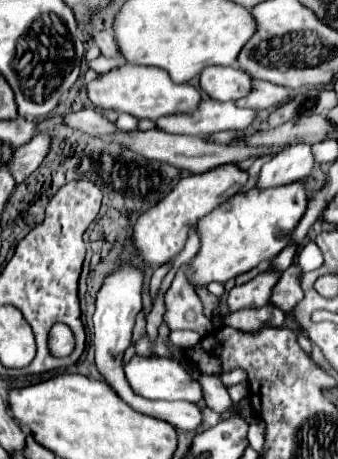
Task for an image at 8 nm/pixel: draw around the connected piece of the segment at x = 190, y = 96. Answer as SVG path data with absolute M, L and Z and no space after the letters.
M125 64L121 68L115 68L115 70L103 74L101 78L89 82L87 94L89 94L89 100L97 108L127 112L137 118L149 118L149 120L159 120L159 118L171 116L171 114L195 112L195 108L201 102L201 92L195 86L171 82L167 72L161 68L135 66L135 64Z

